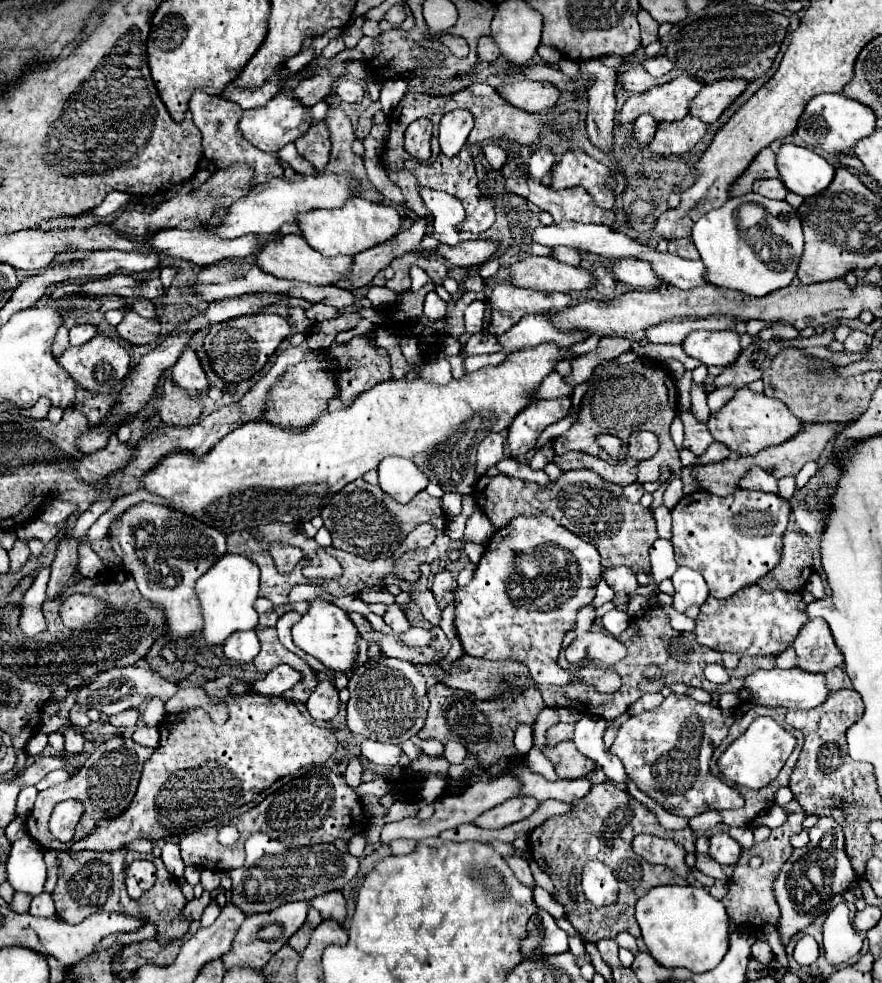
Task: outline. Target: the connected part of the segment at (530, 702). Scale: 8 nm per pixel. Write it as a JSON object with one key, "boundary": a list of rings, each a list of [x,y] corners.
{"boundary":[[[443,683],[429,687],[427,697],[429,697],[431,707],[429,707],[427,721],[425,721],[425,727],[421,729],[419,737],[421,739],[439,739],[441,743],[459,741],[469,753],[475,753],[479,757],[481,767],[493,765],[503,755],[515,757],[517,753],[513,747],[513,733],[515,733],[519,721],[535,723],[537,715],[545,709],[541,693],[533,687],[521,691],[521,695],[497,699],[497,705],[487,705],[485,701],[479,701],[471,693],[447,687]]]}

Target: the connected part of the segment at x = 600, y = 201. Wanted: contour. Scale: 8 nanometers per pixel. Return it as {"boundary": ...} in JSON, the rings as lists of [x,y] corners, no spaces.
{"boundary":[[[567,151],[561,161],[553,167],[551,187],[553,189],[569,189],[569,187],[585,187],[599,207],[613,207],[615,195],[605,185],[611,177],[607,165],[595,161],[593,157],[581,151]]]}

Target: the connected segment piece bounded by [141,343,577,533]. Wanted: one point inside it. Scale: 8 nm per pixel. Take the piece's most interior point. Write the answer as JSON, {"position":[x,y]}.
{"position":[260,472]}

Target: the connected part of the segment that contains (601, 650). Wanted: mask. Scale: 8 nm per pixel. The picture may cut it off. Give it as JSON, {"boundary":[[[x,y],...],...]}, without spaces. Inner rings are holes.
{"boundary":[[[587,605],[577,611],[577,621],[573,627],[575,639],[567,647],[567,661],[573,665],[603,663],[613,665],[625,657],[625,645],[615,637],[605,633],[593,633],[589,627],[595,621],[595,607]]]}

